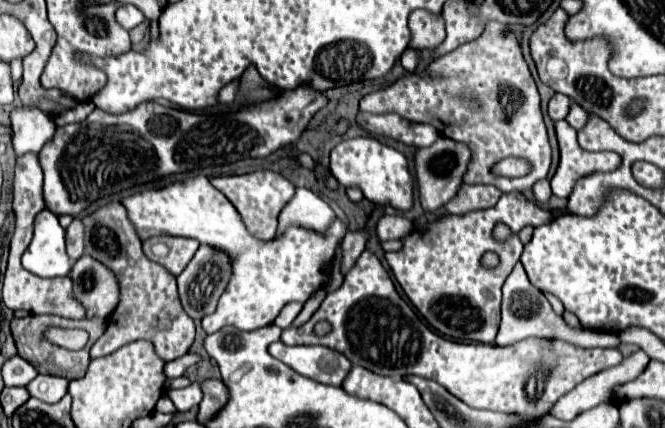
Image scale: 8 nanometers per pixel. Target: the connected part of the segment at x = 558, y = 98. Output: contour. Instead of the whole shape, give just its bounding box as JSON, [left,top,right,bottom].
[548,94,570,121]

